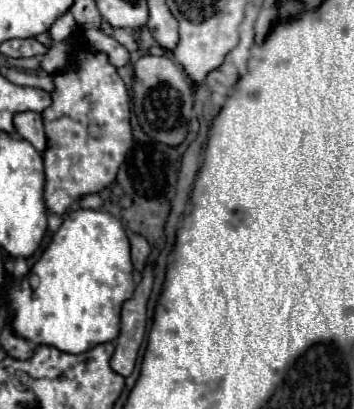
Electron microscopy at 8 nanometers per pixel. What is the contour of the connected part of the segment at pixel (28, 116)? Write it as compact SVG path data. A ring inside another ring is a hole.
M23 111L23 113L17 113L13 115L13 125L15 125L15 133L33 143L33 147L41 153L45 151L47 143L45 143L45 131L43 131L43 119L39 113L33 113L33 111Z

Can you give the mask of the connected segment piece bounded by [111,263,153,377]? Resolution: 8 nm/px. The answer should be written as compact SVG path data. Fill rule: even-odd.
M147 263L141 273L141 283L135 287L133 297L127 299L121 309L121 331L119 337L115 339L115 353L111 357L111 367L123 377L127 377L133 371L141 341L145 337L147 301L151 295L151 285L153 285L153 271L151 265Z

